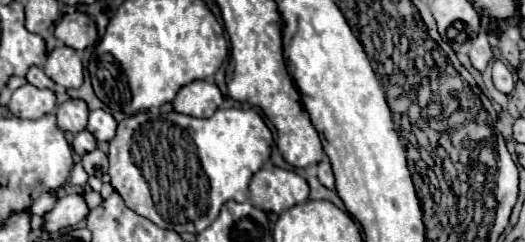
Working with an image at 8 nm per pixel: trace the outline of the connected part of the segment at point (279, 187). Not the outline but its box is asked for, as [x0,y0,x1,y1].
[250,163,308,213]

